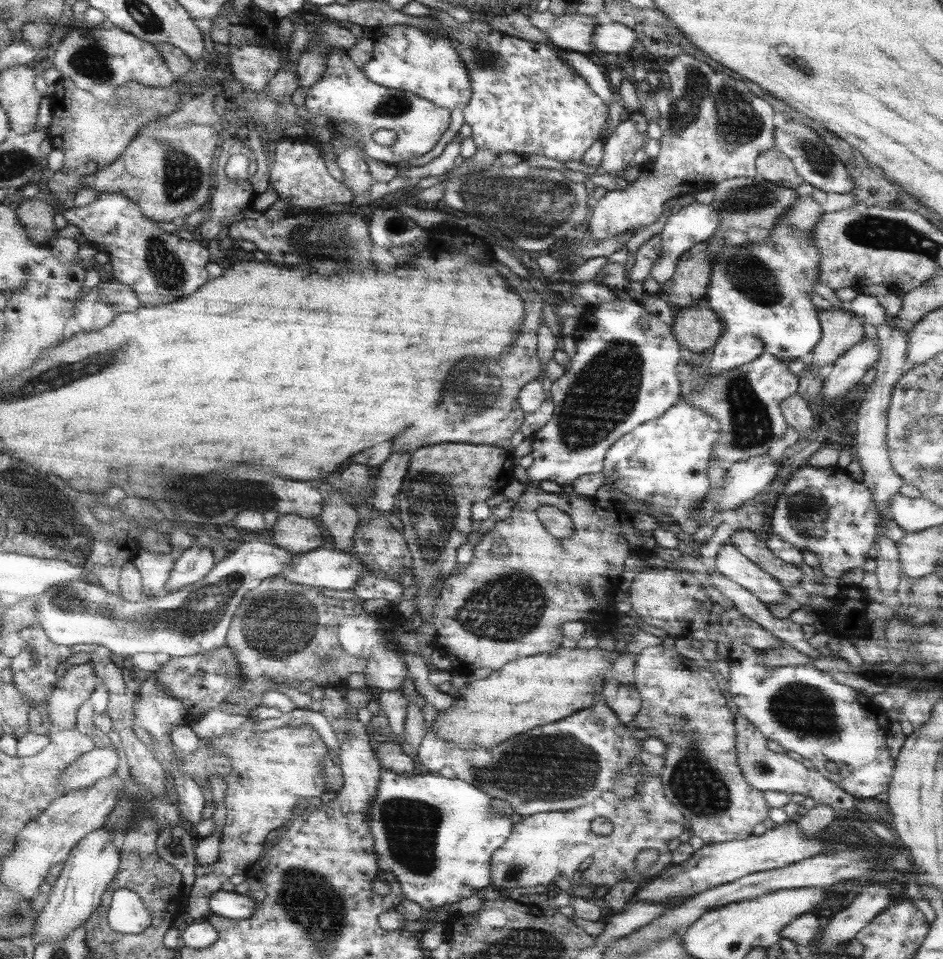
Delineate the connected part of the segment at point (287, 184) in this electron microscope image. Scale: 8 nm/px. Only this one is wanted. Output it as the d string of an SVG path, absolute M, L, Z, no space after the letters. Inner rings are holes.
M285 138L279 141L274 151L269 184L279 193L279 199L305 209L355 202L355 193L347 186L347 181L341 182L330 173L326 158L321 151L308 147L307 140ZM289 150L294 150L294 155L289 156Z

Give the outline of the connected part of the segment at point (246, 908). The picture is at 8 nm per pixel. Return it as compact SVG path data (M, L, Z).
M234 891L217 892L209 897L212 914L230 918L231 920L245 920L257 909L257 902L249 896L243 896Z

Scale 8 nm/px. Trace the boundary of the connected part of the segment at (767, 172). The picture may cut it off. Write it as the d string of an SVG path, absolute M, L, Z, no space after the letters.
M775 148L759 154L754 167L756 179L773 182L783 188L794 190L802 183L801 177L797 176L791 161Z

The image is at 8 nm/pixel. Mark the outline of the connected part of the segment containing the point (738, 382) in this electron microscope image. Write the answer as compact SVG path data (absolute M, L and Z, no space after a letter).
M768 353L715 377L705 373L704 359L687 358L687 363L689 382L680 385L681 398L692 404L696 411L709 414L719 425L717 438L711 446L713 462L733 464L765 455L787 427L778 405L796 394L799 375L793 376L785 363Z

